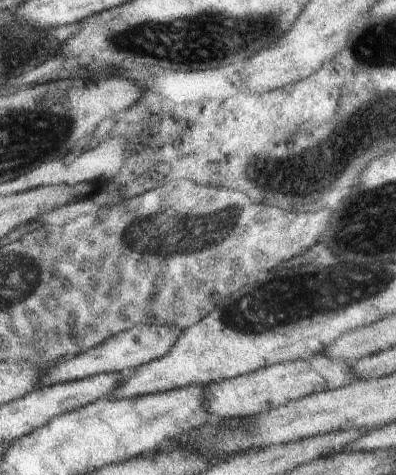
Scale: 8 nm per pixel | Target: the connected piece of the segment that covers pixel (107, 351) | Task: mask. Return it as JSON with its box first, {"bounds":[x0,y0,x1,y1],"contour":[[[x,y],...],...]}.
{"bounds":[42,326,182,385],"contour":[[[132,326],[130,330],[124,330],[124,334],[112,334],[112,338],[100,342],[100,346],[92,346],[92,350],[84,350],[84,354],[76,354],[76,358],[66,358],[64,362],[44,367],[46,372],[42,384],[54,385],[98,374],[134,371],[168,354],[168,350],[178,342],[180,336],[182,336],[182,328],[176,326]]]}

